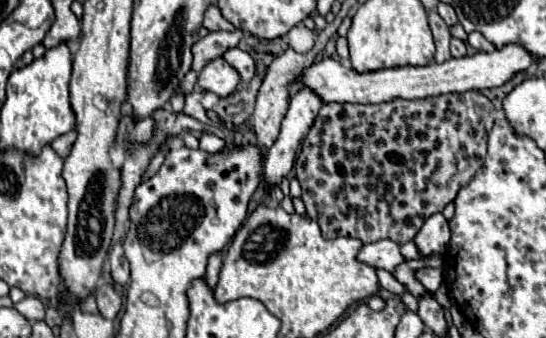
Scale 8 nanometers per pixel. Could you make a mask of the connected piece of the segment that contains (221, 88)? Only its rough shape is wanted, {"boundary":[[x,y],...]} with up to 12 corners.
{"boundary":[[223,57],[203,67],[197,83],[227,97],[239,85],[239,73]]}

